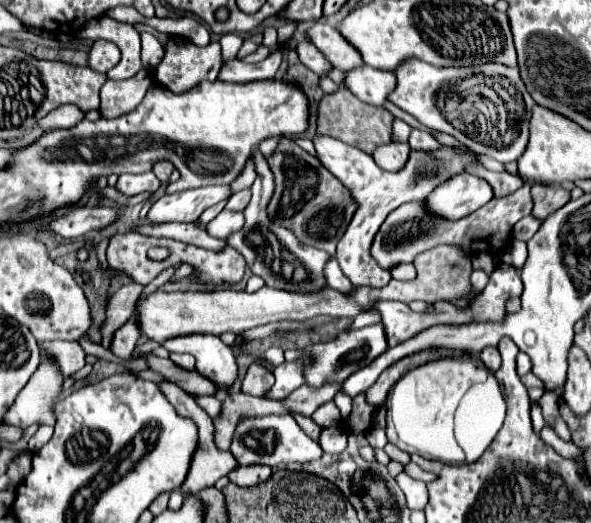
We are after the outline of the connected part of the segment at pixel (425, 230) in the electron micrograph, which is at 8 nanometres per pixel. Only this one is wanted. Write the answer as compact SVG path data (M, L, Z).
M525 184L521 190L517 190L509 196L503 196L503 198L493 198L477 212L473 212L461 220L455 220L455 222L429 214L425 210L423 202L403 204L397 210L393 210L387 216L387 220L383 222L383 226L379 228L379 232L373 240L373 246L371 246L371 254L379 262L379 266L383 266L385 270L389 270L391 266L395 266L399 262L413 262L413 258L419 252L425 252L437 244L457 244L463 250L467 250L469 256L477 250L487 250L487 252L495 254L509 242L513 226L523 216L531 214L533 200L531 200L529 190L531 190L531 186Z

